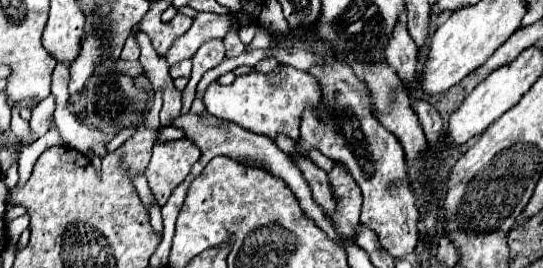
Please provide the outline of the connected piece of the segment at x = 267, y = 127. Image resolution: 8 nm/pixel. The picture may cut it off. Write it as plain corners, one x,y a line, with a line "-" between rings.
277,66
269,74
251,72
251,74
239,76
231,86
223,86
215,80
203,92
203,104
207,114
233,122
245,130
267,134
271,138
283,132
293,140
297,140
299,136
303,108
315,106
319,98
321,98
321,90
319,90
319,84
311,78
311,74
291,66

